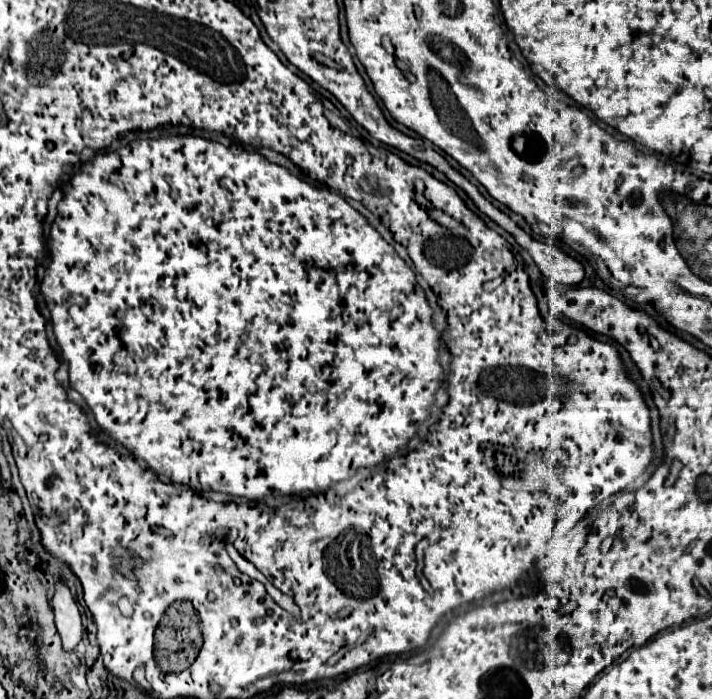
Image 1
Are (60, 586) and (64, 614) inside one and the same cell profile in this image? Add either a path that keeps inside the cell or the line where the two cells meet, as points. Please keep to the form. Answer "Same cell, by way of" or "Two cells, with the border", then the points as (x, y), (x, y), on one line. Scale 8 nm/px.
Same cell, by way of (65, 600)

